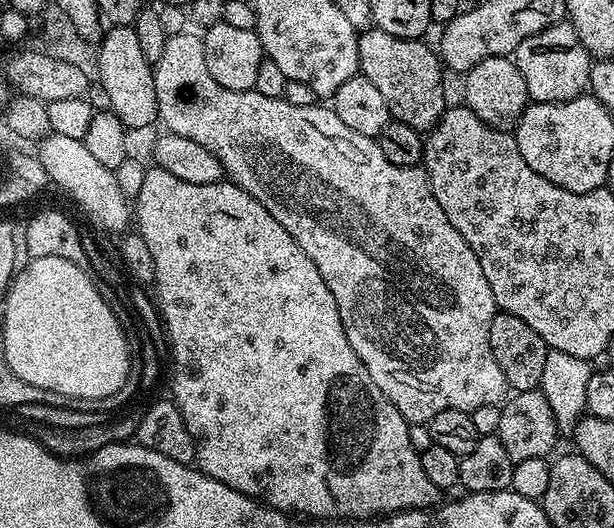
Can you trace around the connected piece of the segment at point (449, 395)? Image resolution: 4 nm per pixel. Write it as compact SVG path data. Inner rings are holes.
M185 30L182 34L168 37L166 50L162 50L162 58L154 66L156 77L156 101L158 102L158 120L169 132L178 134L182 138L190 138L190 142L198 142L218 162L226 173L231 183L237 184L246 194L250 194L302 246L306 258L318 266L318 274L322 274L322 282L330 286L330 294L334 294L334 302L338 306L338 314L342 318L342 326L346 330L346 338L358 354L362 366L374 378L374 386L382 390L382 394L403 415L405 420L413 424L423 424L434 414L438 414L447 408L472 412L478 406L490 406L500 404L505 399L504 392L509 391L506 378L502 374L502 366L494 362L494 354L490 350L490 322L498 311L494 302L494 294L490 290L490 282L486 282L486 274L482 274L482 262L478 262L478 254L470 250L470 242L450 226L450 218L442 214L442 206L438 206L438 198L434 198L432 187L428 181L428 173L423 167L403 168L394 166L394 162L386 162L386 154L382 154L379 143L373 137L357 134L350 130L342 118L333 112L331 107L320 108L319 103L310 106L294 106L282 98L266 98L266 94L258 94L256 91L239 92L238 90L226 90L226 86L218 86L214 78L210 78L210 70L206 70L206 58L204 57L204 41L192 30Z

